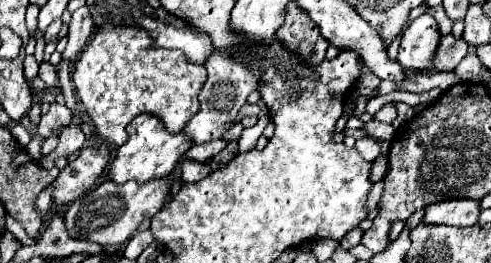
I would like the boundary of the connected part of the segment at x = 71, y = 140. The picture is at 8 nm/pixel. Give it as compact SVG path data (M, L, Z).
M69 124L63 128L61 136L59 136L59 146L49 154L49 156L43 156L39 160L39 164L43 168L53 168L55 166L55 160L59 156L69 156L71 152L75 152L77 148L81 148L81 144L85 142L85 134L83 130L77 126L77 124Z

